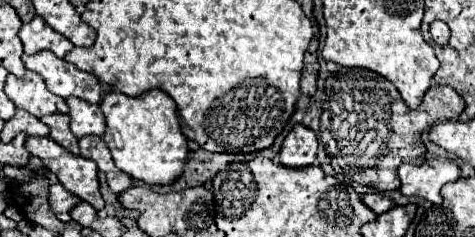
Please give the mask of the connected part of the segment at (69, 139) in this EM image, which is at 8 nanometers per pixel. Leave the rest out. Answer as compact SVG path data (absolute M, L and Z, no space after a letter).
M50 114L40 118L46 126L50 126L50 138L64 146L72 154L80 154L78 138L70 130L70 116L68 114Z

